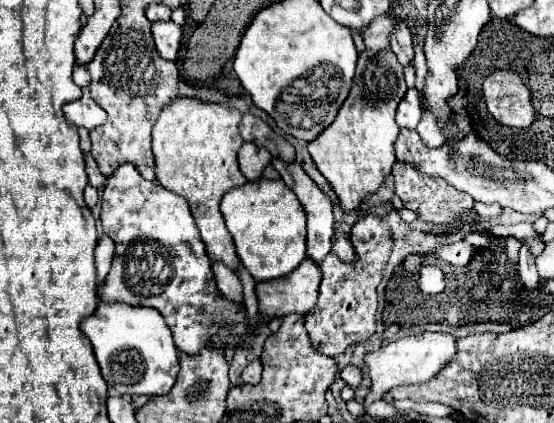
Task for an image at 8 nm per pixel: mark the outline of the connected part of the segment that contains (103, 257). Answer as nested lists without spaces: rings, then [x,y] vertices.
[[[102,236],[98,240],[96,246],[96,270],[98,270],[98,284],[106,278],[108,270],[110,270],[110,262],[112,262],[112,254],[114,254],[114,240],[110,236]]]

